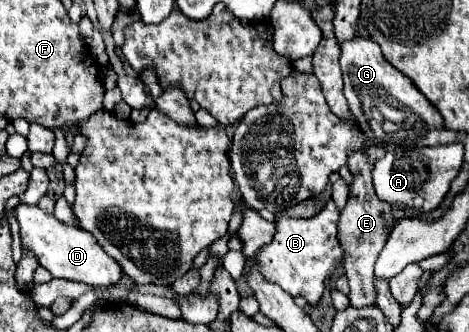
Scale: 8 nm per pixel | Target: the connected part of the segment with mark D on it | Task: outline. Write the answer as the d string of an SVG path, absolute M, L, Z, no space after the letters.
M18 205L16 217L22 231L22 247L32 251L38 259L38 263L50 271L52 277L86 283L86 285L98 285L98 287L110 287L122 279L122 267L80 227L68 227L60 223L54 215L46 215L38 207L30 205Z

